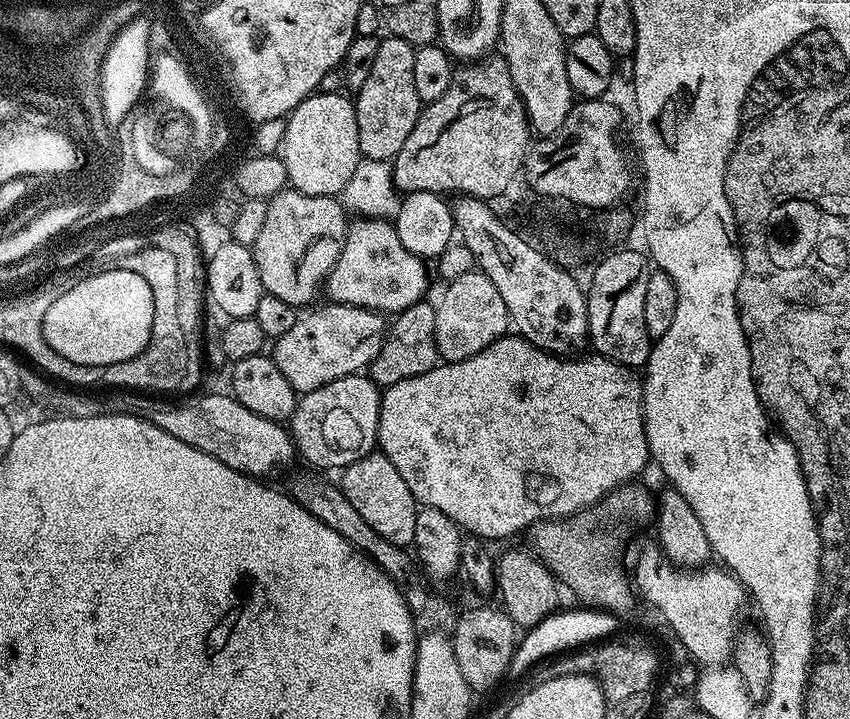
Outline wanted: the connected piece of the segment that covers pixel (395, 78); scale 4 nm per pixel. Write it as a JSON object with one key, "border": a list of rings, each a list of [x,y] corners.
{"border":[[[391,34],[380,40],[378,54],[374,57],[374,66],[370,66],[370,74],[366,74],[366,82],[355,93],[354,103],[358,122],[358,142],[360,154],[365,160],[395,160],[398,150],[410,138],[410,130],[414,130],[414,122],[418,122],[422,107],[418,98],[418,90],[414,90],[414,54],[416,48],[410,42]]]}

